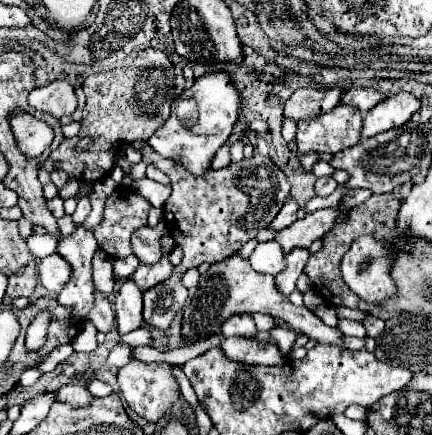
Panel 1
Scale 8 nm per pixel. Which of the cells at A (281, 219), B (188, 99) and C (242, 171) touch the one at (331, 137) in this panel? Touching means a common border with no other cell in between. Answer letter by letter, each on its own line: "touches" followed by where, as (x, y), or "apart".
A: apart
B: apart
C: apart

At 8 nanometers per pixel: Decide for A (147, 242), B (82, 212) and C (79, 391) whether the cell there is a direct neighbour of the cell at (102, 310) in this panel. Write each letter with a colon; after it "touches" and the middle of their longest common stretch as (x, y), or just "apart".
A: apart
B: apart
C: apart

